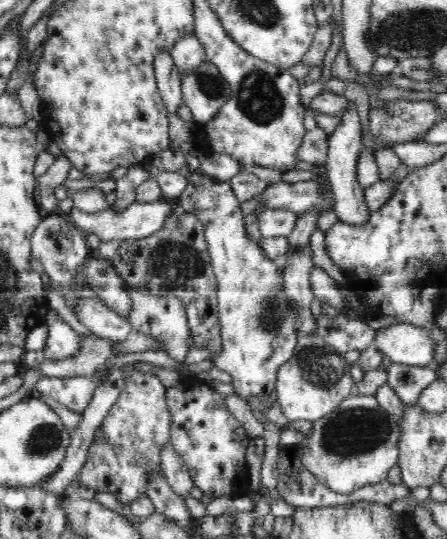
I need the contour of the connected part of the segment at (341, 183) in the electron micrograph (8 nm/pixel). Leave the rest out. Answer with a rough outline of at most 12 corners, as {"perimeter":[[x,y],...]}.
{"perimeter":[[355,104],[328,137],[325,163],[334,213],[366,225],[365,188],[357,180],[363,149]]}

